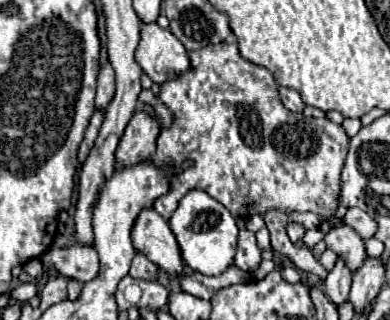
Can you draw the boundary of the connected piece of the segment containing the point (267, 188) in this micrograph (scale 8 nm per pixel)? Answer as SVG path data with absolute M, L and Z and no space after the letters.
M222 41L218 45L206 45L198 51L190 51L188 59L190 69L186 73L180 73L176 79L160 85L158 99L170 109L174 123L168 129L160 127L156 153L150 161L166 171L182 165L184 159L192 159L194 165L180 171L180 177L176 177L176 173L170 177L170 189L164 197L154 201L154 209L164 219L170 219L174 205L178 205L186 189L206 189L206 193L222 201L222 205L234 217L242 217L242 207L244 217L256 213L264 215L270 209L278 209L286 215L294 211L314 211L322 215L322 219L334 215L338 207L336 195L340 185L340 171L348 149L348 137L342 125L332 123L328 117L314 119L288 111L280 101L274 75L268 69L244 59L238 51L238 43Z

